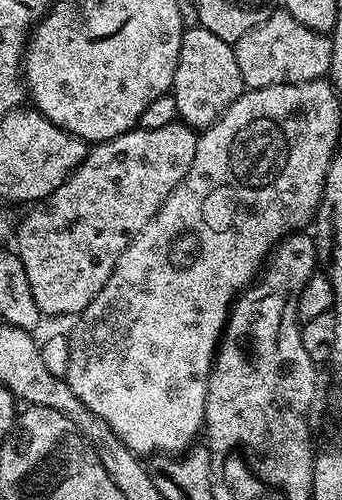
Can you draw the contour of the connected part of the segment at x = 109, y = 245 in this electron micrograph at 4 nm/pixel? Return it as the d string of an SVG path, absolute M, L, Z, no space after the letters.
M181 120L168 123L168 127L155 129L129 129L111 141L95 144L87 152L86 158L78 164L77 169L66 178L52 195L37 202L26 213L22 222L17 222L18 258L24 263L24 271L28 274L28 287L32 287L32 299L36 299L36 307L47 318L73 318L100 295L100 287L108 283L108 275L112 275L112 267L120 259L120 255L132 243L136 235L148 227L148 223L160 211L162 204L172 195L172 191L188 175L188 167L192 167L192 159L196 159L196 143L199 134Z

